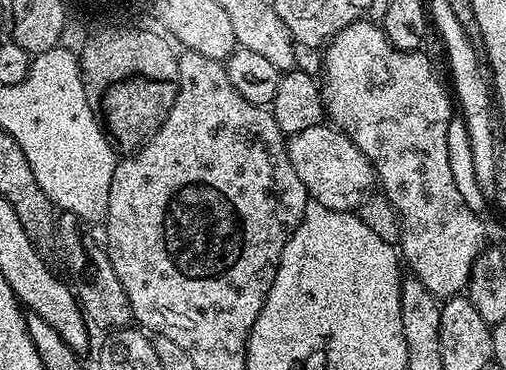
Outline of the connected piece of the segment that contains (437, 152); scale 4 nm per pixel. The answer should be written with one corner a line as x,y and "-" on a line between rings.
371,19
355,21
351,25
346,25
335,37
332,37
327,42
321,54
321,92
323,94
323,108
326,116
328,118
332,117
330,120
351,138
355,146
369,159
371,166
375,168
378,188
381,190
382,195
387,197
399,217
400,237
397,242
397,249
405,262
406,268
407,265
411,268
408,269
410,276
421,279
421,283
425,283
425,287
429,287
429,291
434,297
446,299
462,294
467,288
467,280
471,278
473,263
485,248
482,221
484,218
480,214
471,211
465,205
465,200
462,199
460,192
457,191
454,176
449,169
449,153
452,150
452,146
447,144
447,132
451,129
451,105
453,109
453,101
448,88
446,91
442,83
439,82
439,77
435,74
435,69
431,66
430,59
425,55
426,52
398,49
393,43
389,43
389,39
383,34
382,28

